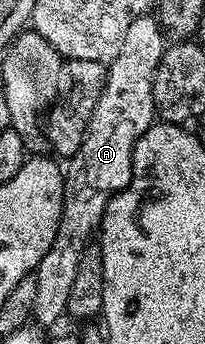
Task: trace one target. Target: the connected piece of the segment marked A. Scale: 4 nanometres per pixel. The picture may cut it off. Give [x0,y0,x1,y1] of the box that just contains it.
[32,17,167,327]

